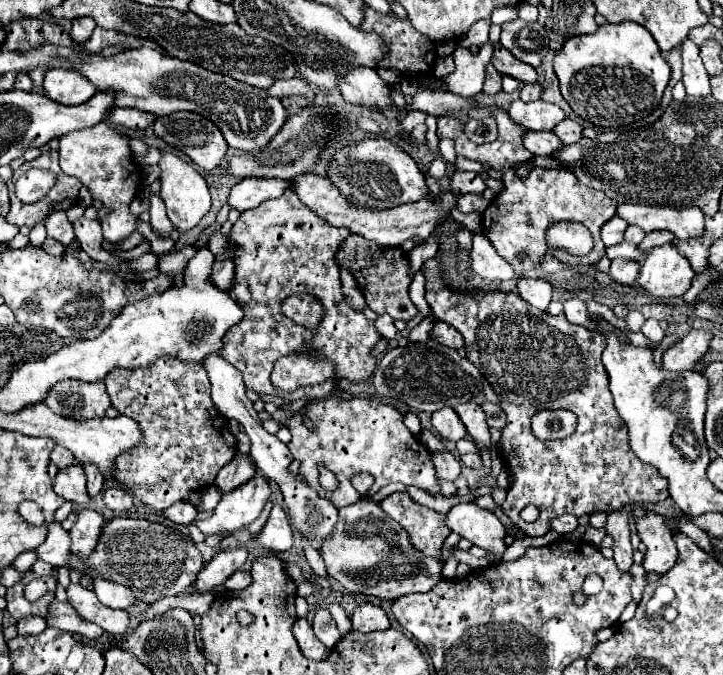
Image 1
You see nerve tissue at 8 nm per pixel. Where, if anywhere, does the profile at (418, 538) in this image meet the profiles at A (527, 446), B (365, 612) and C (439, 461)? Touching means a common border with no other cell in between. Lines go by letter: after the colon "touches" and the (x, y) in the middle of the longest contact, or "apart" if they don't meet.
A: apart
B: apart
C: apart

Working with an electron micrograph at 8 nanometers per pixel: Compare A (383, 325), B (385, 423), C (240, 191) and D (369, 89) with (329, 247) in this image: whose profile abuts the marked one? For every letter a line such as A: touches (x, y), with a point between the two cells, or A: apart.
A: touches (376, 329)
B: touches (324, 397)
C: touches (267, 200)
D: apart

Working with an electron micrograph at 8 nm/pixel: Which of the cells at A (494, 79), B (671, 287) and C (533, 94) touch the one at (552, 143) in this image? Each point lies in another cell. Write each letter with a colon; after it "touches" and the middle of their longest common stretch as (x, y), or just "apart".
A: apart
B: apart
C: apart

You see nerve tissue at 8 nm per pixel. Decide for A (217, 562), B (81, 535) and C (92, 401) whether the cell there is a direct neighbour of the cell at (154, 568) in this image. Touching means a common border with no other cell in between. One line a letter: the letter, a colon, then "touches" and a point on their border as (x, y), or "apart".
A: touches (198, 573)
B: touches (94, 545)
C: apart

